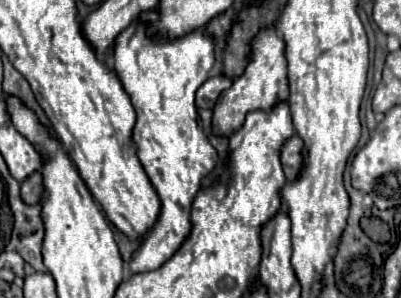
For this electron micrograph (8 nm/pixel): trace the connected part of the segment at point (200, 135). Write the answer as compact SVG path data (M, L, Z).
M136 18L114 40L114 70L136 110L132 140L150 182L162 200L162 214L156 226L132 254L132 274L160 268L180 248L192 228L192 200L200 190L202 178L212 172L218 160L216 150L202 130L194 104L196 90L208 80L208 72L216 62L214 52L214 38L204 30L192 30L190 34L172 40L152 40L148 36L148 24L142 18Z

